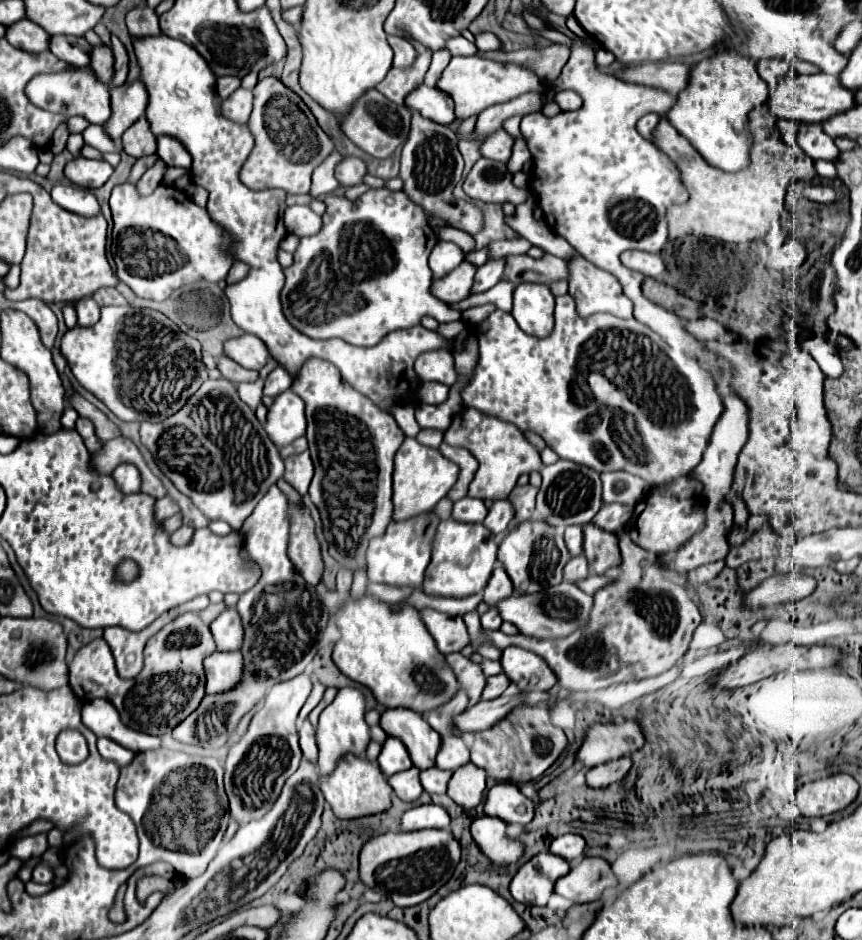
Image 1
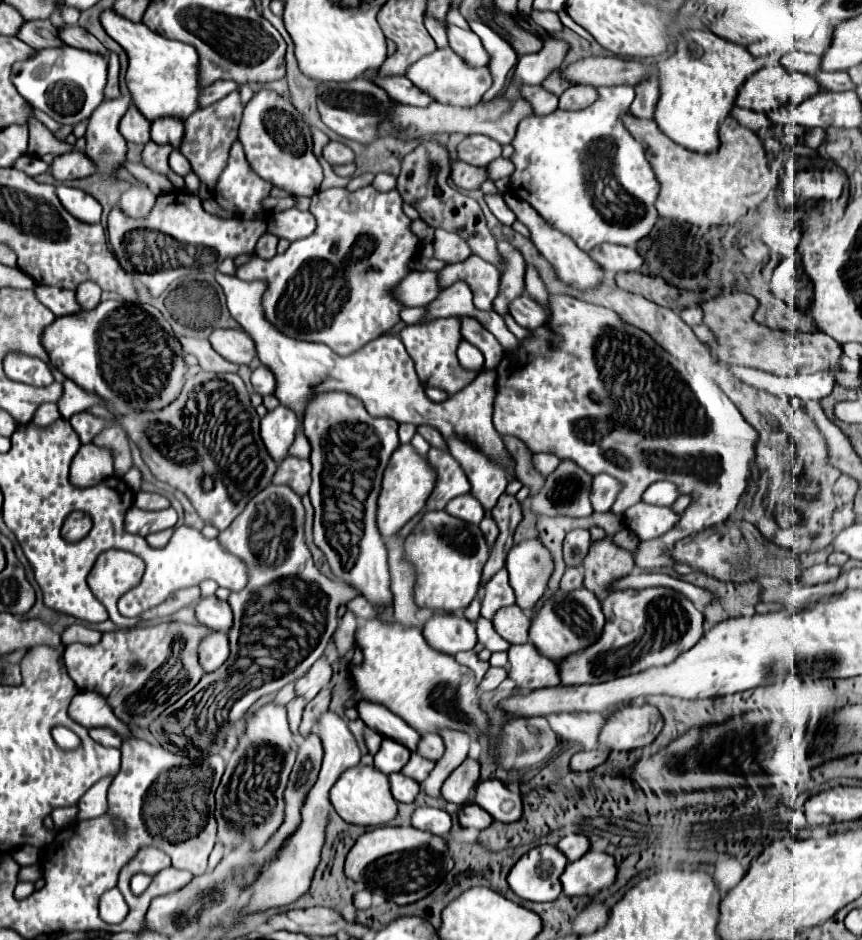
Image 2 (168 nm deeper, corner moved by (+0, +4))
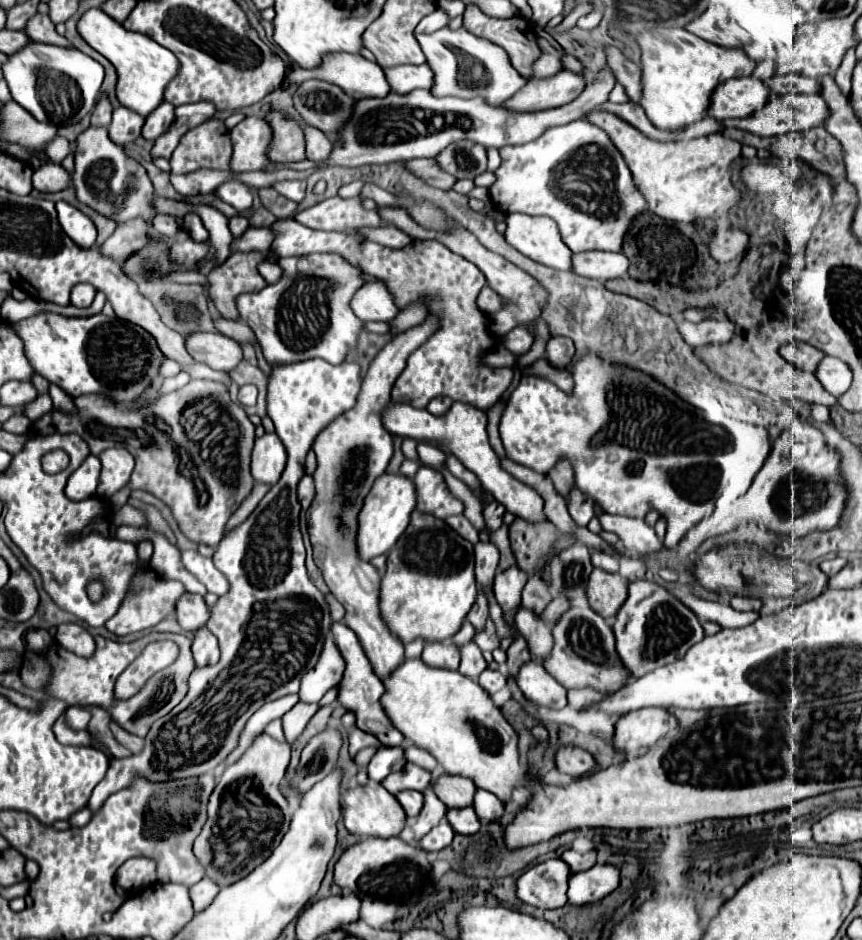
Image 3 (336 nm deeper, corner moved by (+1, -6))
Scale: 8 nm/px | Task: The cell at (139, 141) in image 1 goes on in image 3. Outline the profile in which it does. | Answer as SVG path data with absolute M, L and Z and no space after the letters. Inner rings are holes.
M120 106L112 112L112 122L108 126L108 136L116 144L124 146L124 144L128 144L128 142L132 142L134 138L140 136L142 124L144 124L144 118L138 112Z

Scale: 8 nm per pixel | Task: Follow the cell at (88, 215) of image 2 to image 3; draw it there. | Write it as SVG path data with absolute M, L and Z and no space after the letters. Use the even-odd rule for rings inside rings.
M56 202L56 210L62 230L74 240L74 244L80 248L92 248L96 242L96 226L92 220L66 202Z

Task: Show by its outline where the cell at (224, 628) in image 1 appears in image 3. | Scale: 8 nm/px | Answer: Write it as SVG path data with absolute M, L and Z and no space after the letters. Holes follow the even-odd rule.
M182 594L176 602L176 618L182 630L198 630L208 620L208 606L198 594Z

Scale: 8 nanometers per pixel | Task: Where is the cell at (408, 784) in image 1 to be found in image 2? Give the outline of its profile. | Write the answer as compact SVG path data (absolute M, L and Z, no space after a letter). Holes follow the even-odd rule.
M401 772L389 774L389 780L391 780L391 792L397 802L413 802L415 796L421 792L419 782L415 782L413 778L409 778Z

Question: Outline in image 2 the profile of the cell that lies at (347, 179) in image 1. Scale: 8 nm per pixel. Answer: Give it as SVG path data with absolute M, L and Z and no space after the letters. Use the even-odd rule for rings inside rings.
M329 142L327 148L323 148L323 158L331 166L343 166L343 164L353 164L355 162L353 150L349 146L341 144L341 142Z

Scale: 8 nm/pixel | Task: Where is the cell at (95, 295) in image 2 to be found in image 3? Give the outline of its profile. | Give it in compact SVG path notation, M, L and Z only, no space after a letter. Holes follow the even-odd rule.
M76 284L70 292L70 304L76 308L88 308L94 300L96 288L92 284Z

